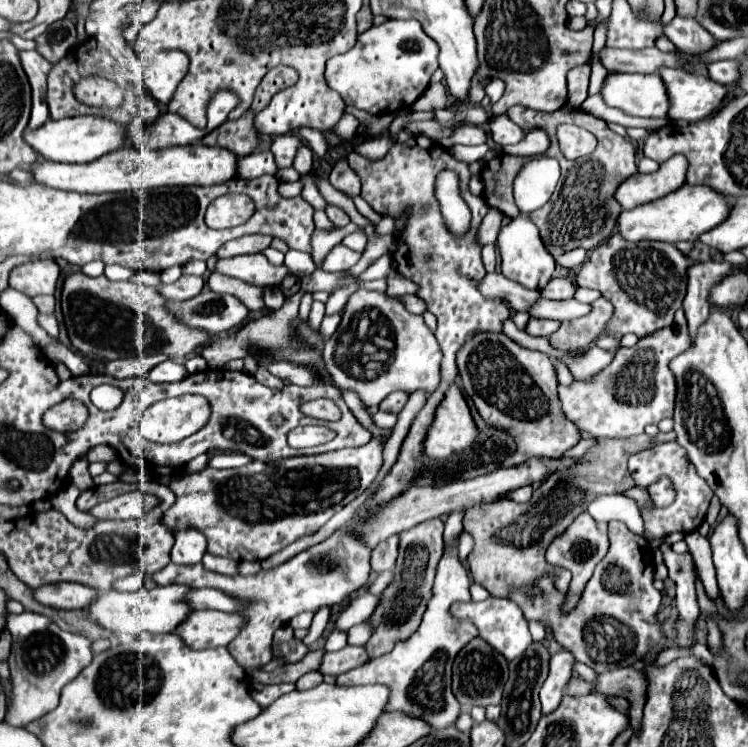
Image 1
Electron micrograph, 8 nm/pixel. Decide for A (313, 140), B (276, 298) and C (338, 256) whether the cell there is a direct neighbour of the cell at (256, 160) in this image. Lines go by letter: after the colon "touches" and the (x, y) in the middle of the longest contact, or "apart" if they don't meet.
A: apart
B: apart
C: apart

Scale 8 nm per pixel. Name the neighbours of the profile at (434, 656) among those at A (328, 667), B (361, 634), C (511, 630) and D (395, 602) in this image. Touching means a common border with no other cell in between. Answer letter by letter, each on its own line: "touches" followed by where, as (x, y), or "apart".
A: touches (352, 668)
B: apart
C: touches (464, 618)
D: touches (425, 609)

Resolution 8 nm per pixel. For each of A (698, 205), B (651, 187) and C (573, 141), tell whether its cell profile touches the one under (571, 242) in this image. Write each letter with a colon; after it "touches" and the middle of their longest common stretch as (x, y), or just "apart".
A: touches (617, 216)
B: touches (617, 187)
C: touches (580, 127)

